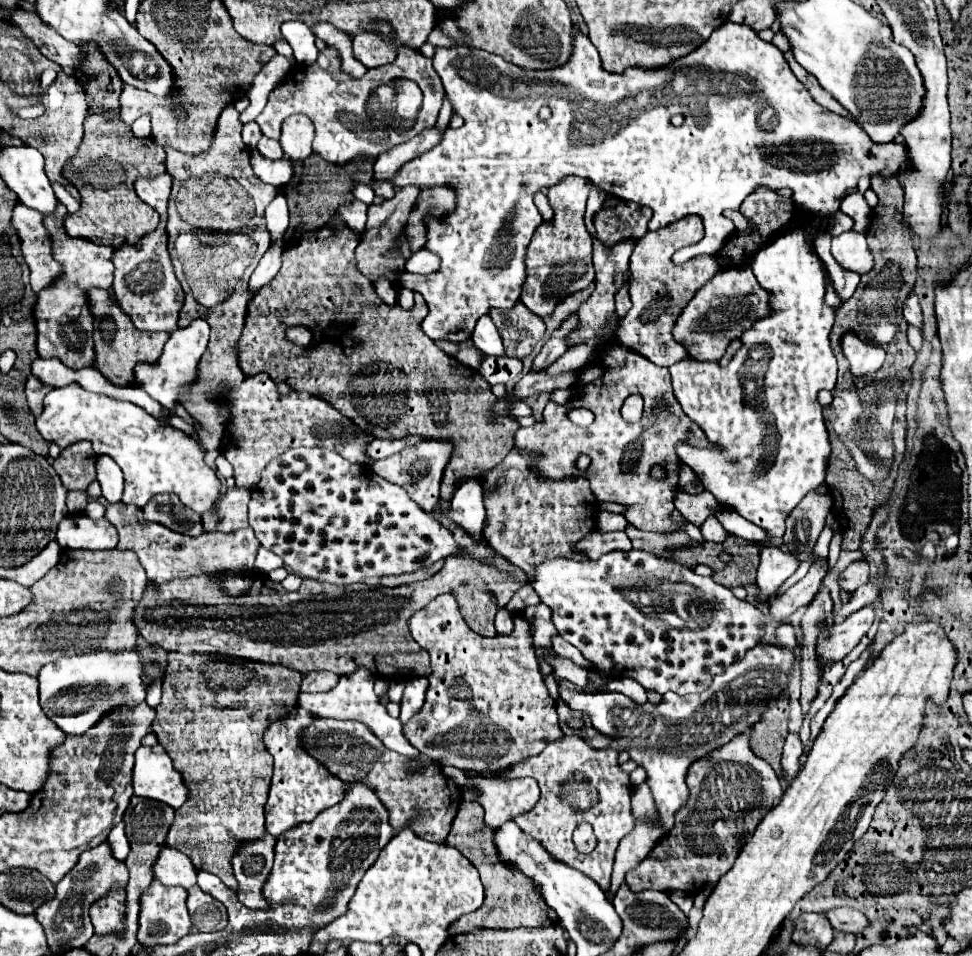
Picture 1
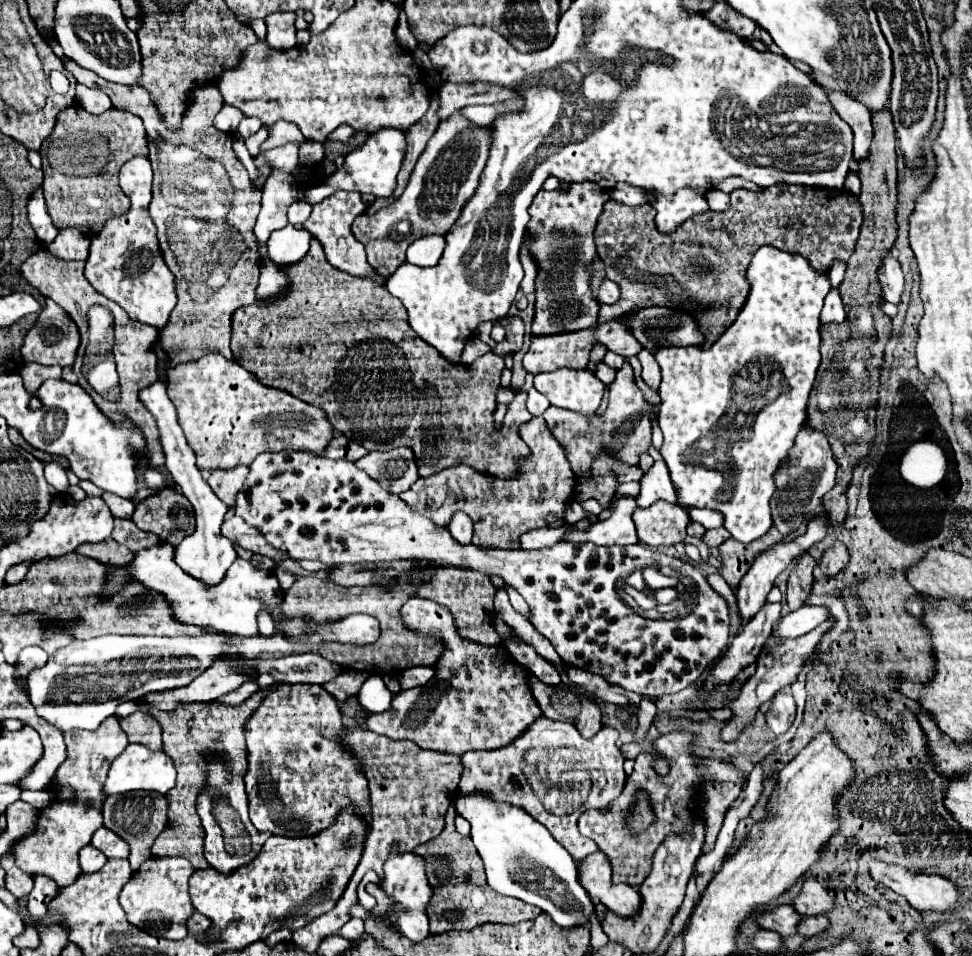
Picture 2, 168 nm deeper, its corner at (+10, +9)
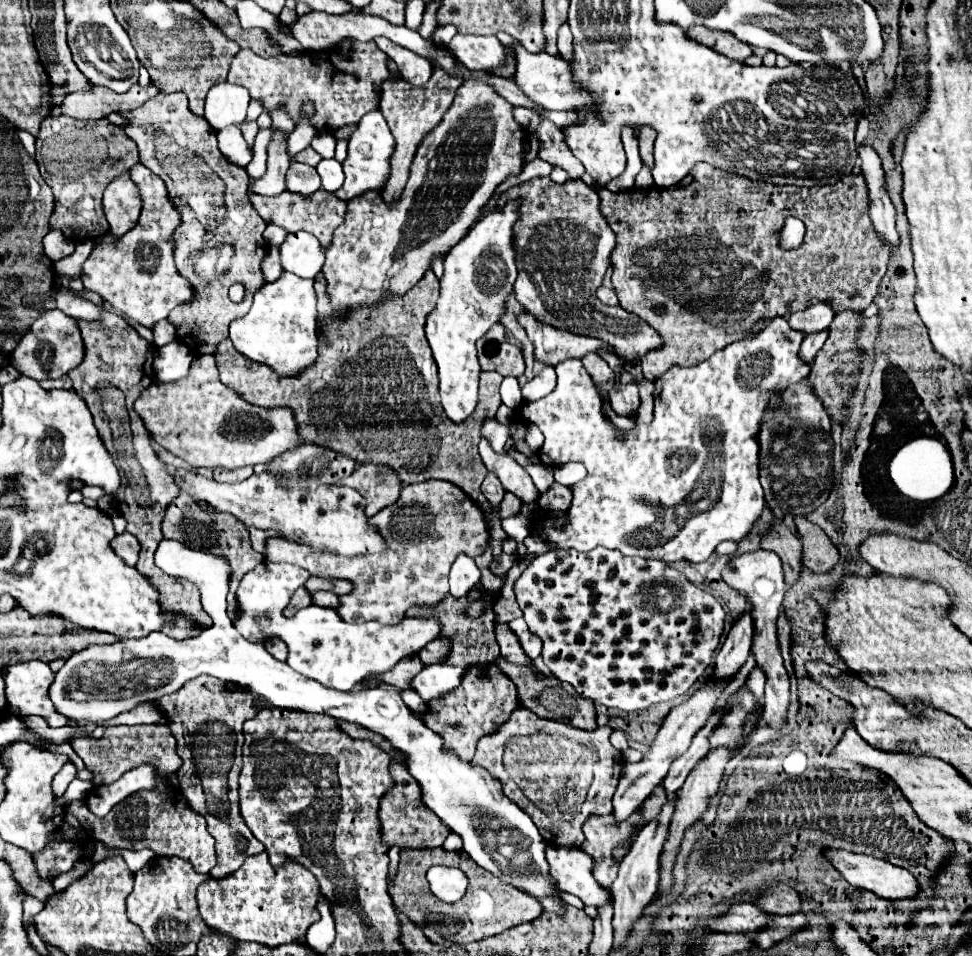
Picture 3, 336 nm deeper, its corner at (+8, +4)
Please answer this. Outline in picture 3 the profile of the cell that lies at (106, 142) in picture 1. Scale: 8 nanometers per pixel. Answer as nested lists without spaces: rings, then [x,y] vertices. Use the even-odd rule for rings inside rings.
[[[47,116],[41,120],[35,140],[35,162],[39,164],[41,176],[53,188],[55,196],[55,210],[51,214],[49,228],[61,230],[71,242],[81,242],[83,238],[101,238],[109,230],[101,204],[103,190],[121,172],[137,164],[139,154],[137,144],[106,118],[94,121],[91,132],[89,128],[81,126],[79,120],[71,120],[67,116]]]

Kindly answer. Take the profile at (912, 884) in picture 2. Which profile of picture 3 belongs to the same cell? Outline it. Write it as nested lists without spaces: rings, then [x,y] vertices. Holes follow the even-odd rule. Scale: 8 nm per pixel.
[[[825,848],[823,856],[833,864],[833,868],[851,884],[869,892],[875,892],[879,898],[887,900],[901,900],[901,898],[913,898],[917,894],[917,880],[915,876],[899,866],[893,866],[889,860],[875,858],[869,854],[857,854],[849,850],[837,850],[837,848]]]

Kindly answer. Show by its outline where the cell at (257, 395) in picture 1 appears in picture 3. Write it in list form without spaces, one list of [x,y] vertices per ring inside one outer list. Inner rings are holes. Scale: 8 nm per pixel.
[[[211,354],[195,356],[189,374],[183,380],[177,382],[153,382],[141,396],[135,400],[135,412],[145,420],[147,432],[151,432],[153,440],[167,448],[171,454],[183,458],[193,468],[241,468],[247,464],[269,464],[273,458],[283,454],[285,450],[291,450],[299,444],[297,434],[297,422],[289,408],[275,408],[265,410],[257,408],[249,402],[245,402],[241,396],[237,396],[231,388],[221,384],[219,372],[215,366],[215,358]]]

